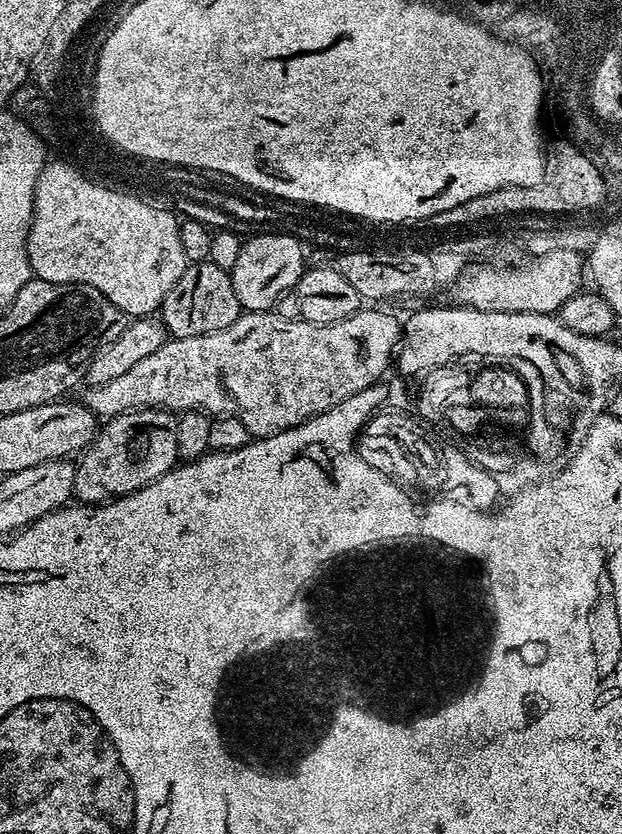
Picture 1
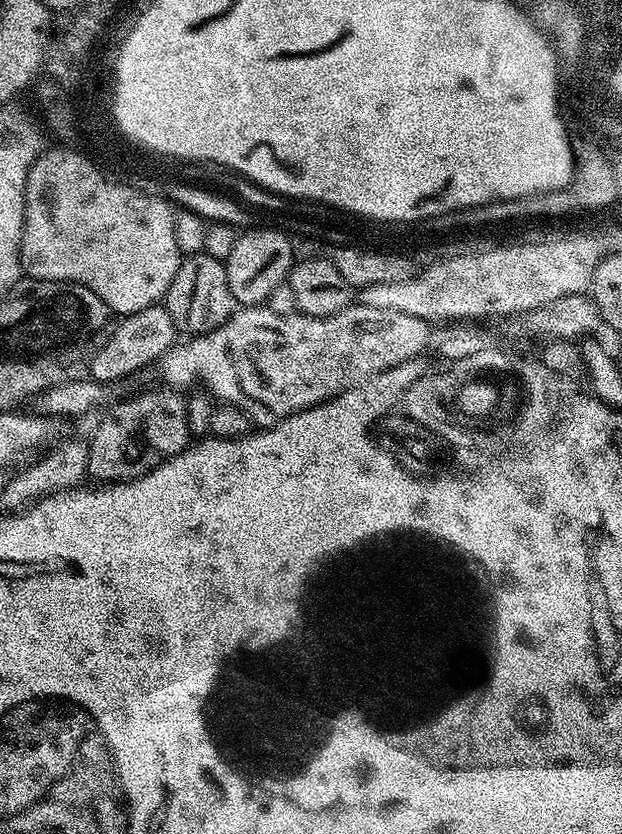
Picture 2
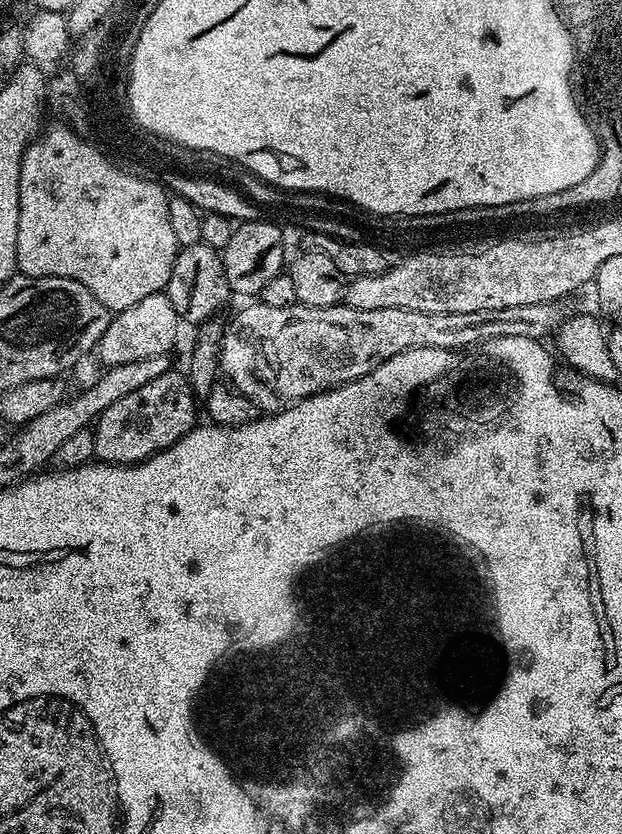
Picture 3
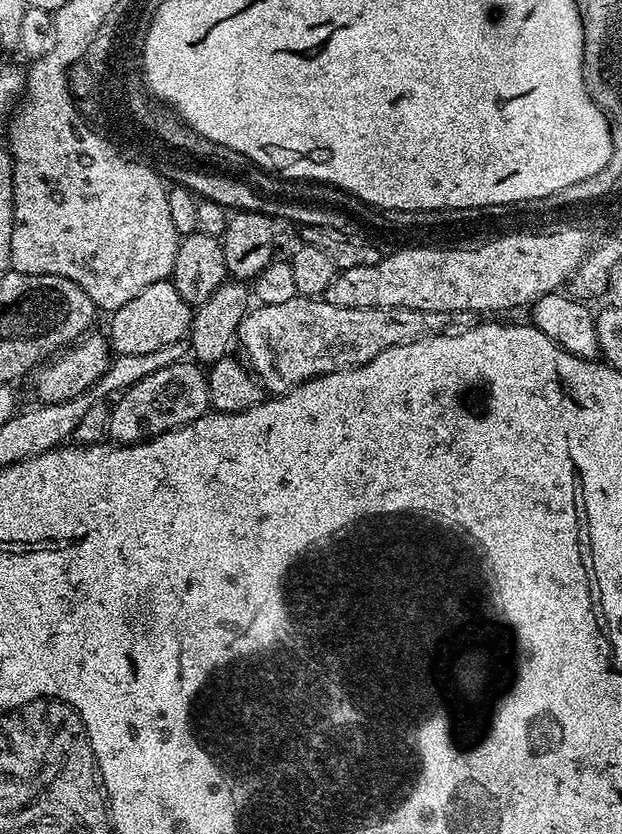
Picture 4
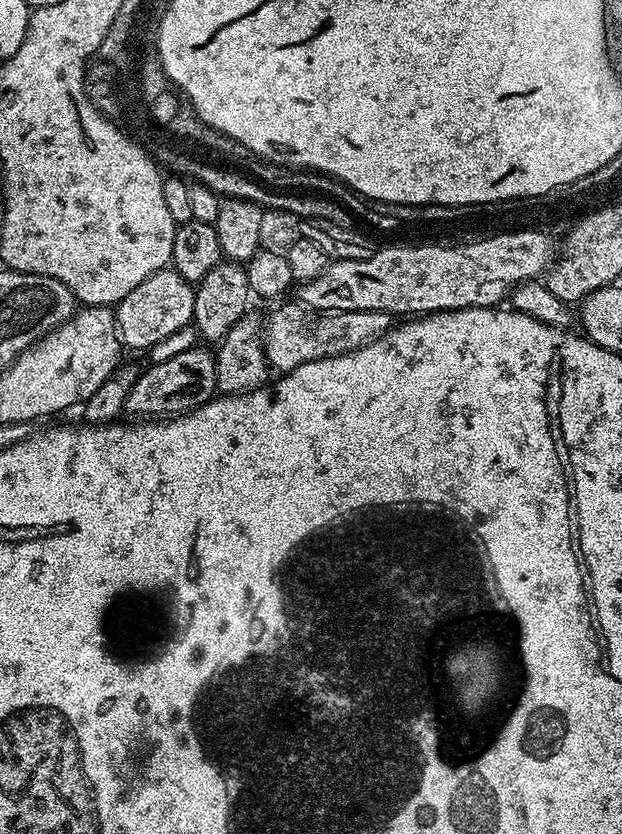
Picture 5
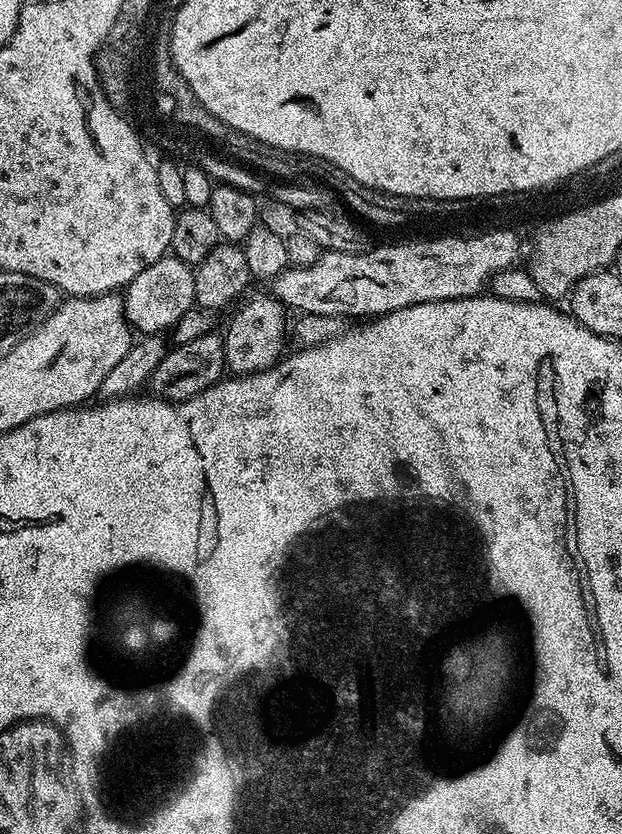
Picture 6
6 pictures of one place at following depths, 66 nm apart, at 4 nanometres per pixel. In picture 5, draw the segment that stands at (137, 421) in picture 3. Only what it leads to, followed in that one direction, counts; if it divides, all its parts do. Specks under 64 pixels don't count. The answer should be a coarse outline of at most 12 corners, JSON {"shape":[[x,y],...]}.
{"shape":[[204,346],[149,363],[124,403],[132,418],[171,418],[217,395]]}

